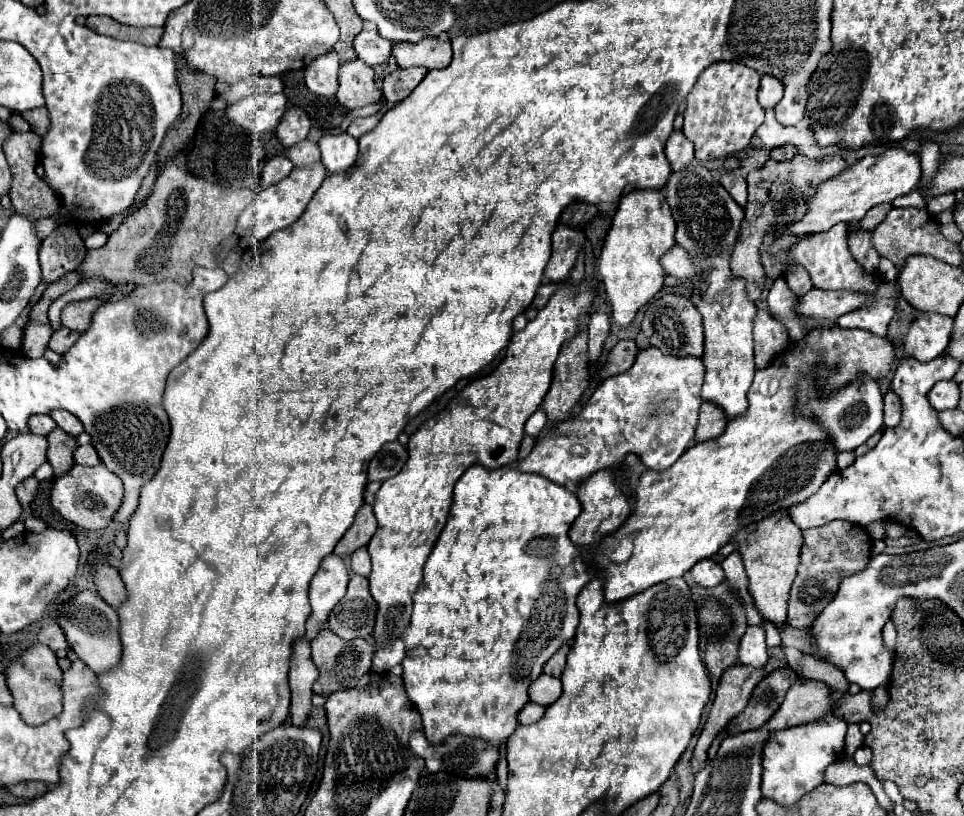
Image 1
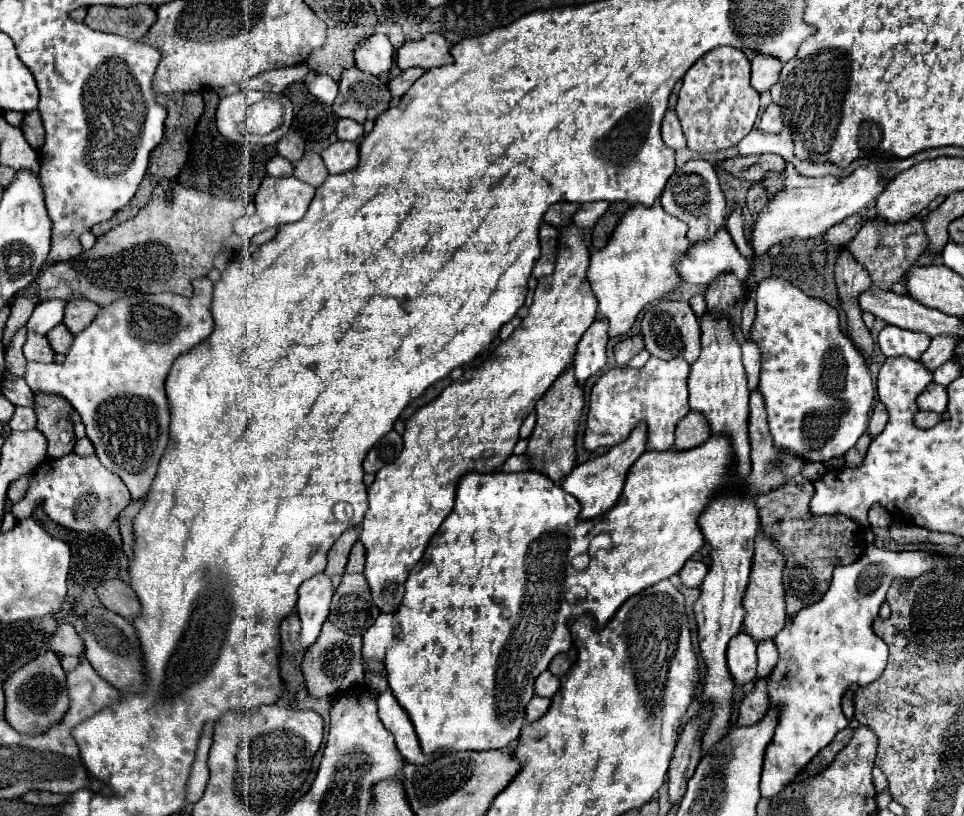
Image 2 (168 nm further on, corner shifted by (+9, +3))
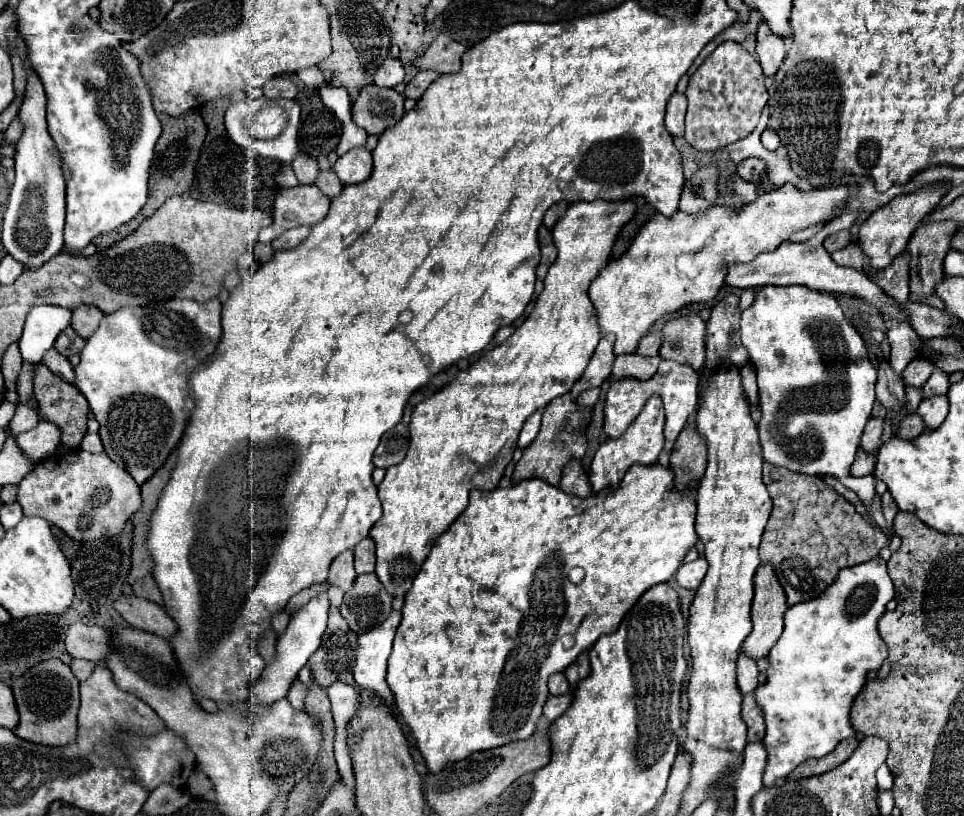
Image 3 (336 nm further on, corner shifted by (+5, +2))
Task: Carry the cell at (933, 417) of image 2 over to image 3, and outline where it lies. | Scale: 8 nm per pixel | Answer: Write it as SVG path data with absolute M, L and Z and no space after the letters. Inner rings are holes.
M914 412L914 414L908 414L908 416L896 426L894 436L902 438L902 440L912 440L912 438L916 438L918 434L922 434L924 430L926 430L926 428L924 428L922 418Z

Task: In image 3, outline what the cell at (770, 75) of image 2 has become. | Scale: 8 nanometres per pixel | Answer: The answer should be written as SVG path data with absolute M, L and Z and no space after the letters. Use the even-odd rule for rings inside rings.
M764 20L760 22L758 32L756 32L756 56L758 56L758 62L762 64L762 70L766 76L774 76L786 58L784 40L780 36L776 36L766 26Z

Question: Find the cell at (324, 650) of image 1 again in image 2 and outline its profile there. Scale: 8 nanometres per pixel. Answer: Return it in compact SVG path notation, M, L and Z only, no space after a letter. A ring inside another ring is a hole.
M330 621L322 625L320 637L306 649L302 659L302 671L306 679L306 689L312 697L334 697L340 691L346 691L364 679L364 665L362 665L362 637L360 635L346 635L344 631L336 629Z

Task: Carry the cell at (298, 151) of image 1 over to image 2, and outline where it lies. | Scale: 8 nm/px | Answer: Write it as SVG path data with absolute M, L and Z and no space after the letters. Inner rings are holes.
M304 151L304 155L298 161L294 161L294 175L296 175L296 179L302 179L302 181L318 187L328 177L328 169L318 153Z

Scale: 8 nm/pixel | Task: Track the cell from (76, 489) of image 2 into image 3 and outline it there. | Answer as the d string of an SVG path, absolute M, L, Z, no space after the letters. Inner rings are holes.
M76 448L70 454L54 454L36 464L18 484L18 504L24 516L40 516L62 528L72 540L88 542L120 534L128 518L142 506L142 498L134 478L114 460L110 462L108 454L88 454Z

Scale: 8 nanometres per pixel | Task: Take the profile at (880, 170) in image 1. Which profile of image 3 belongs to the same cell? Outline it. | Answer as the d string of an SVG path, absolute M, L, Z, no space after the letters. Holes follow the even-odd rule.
M790 184L782 186L780 190L762 194L756 202L732 208L732 206L720 206L714 204L702 212L688 214L680 212L674 218L664 218L662 214L656 214L650 218L638 236L634 238L632 246L624 256L618 260L612 260L602 272L600 278L596 278L590 284L590 300L596 310L598 326L604 334L614 334L616 344L614 344L614 354L634 354L638 348L638 342L654 322L658 322L662 316L672 314L688 304L706 304L714 300L720 292L720 288L726 282L728 266L736 262L750 262L762 252L772 252L780 242L788 240L792 232L804 230L808 226L820 224L820 222L830 222L836 212L844 206L844 200L852 196L858 188L856 186L832 186L832 188L822 188L822 190L810 190L802 192Z

